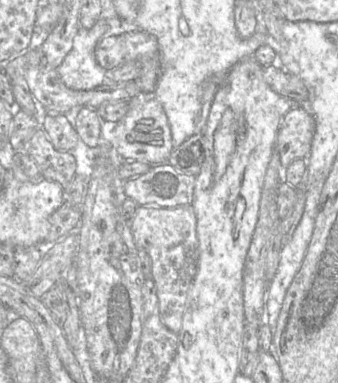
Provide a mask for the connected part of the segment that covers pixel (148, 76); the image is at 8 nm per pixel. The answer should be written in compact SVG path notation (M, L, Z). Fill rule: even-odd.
M136 29L119 35L103 36L96 44L94 56L104 70L137 61L140 74L135 79L140 92L153 94L161 75L160 50L156 39Z

